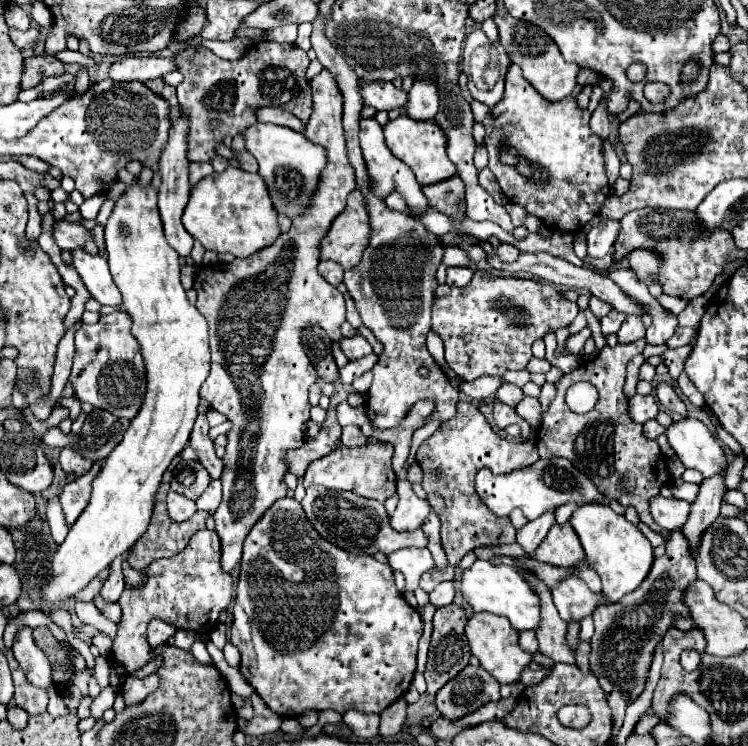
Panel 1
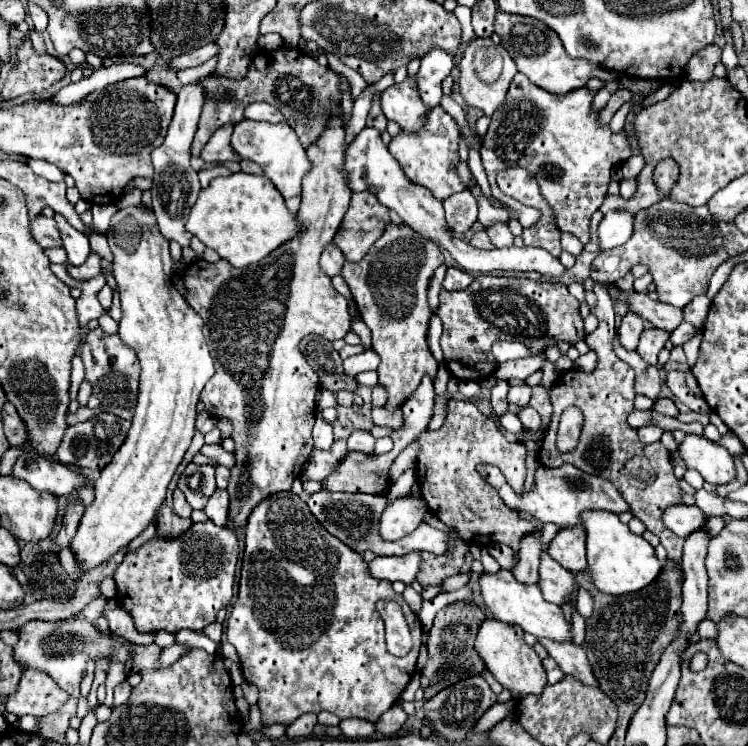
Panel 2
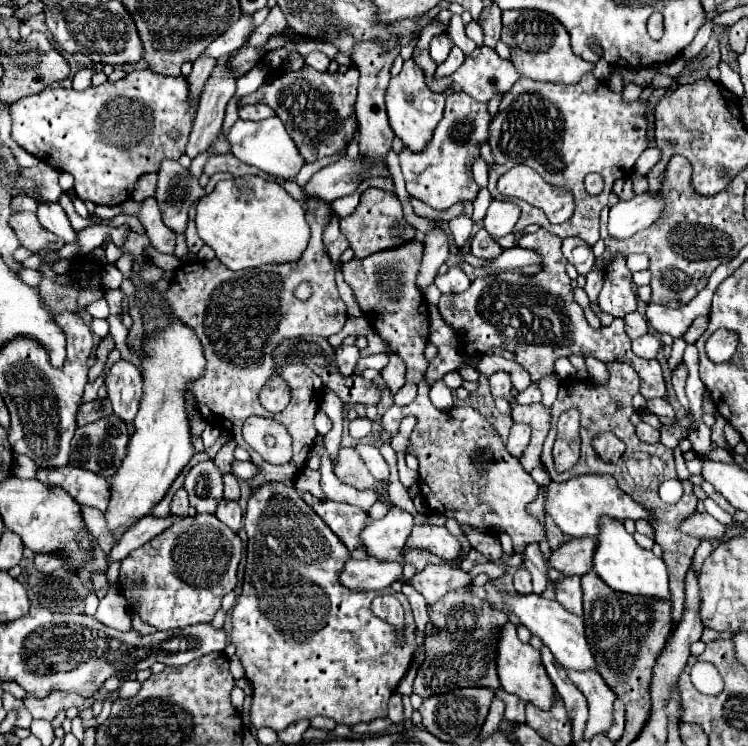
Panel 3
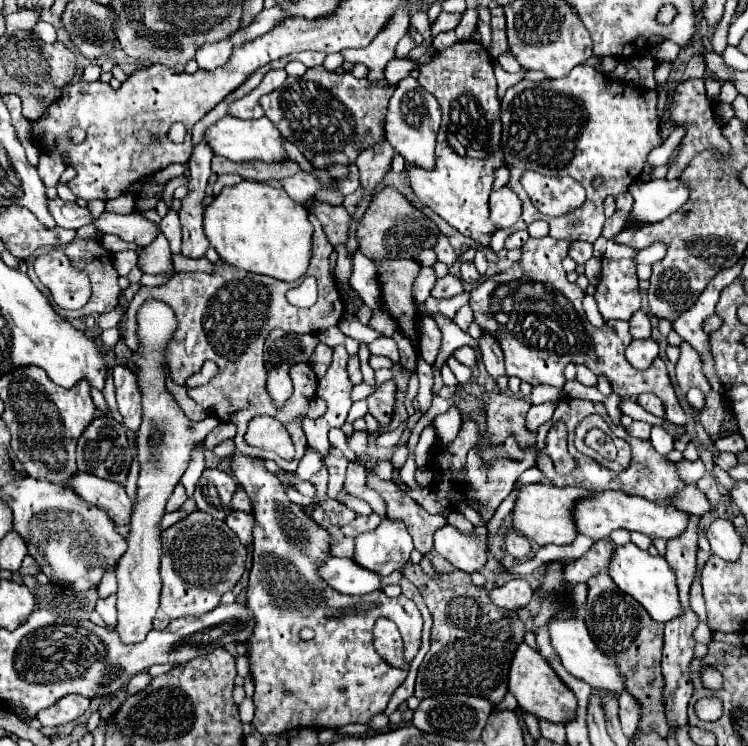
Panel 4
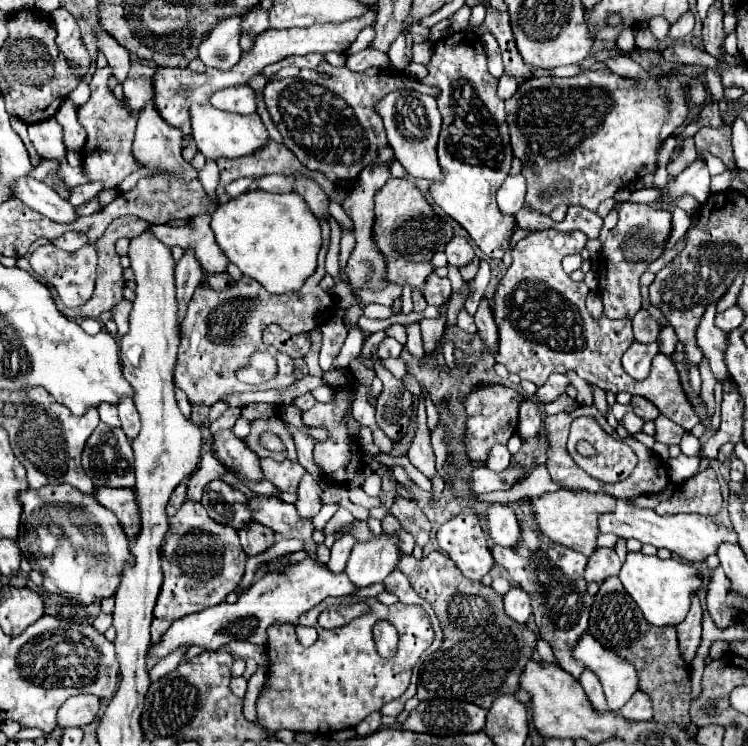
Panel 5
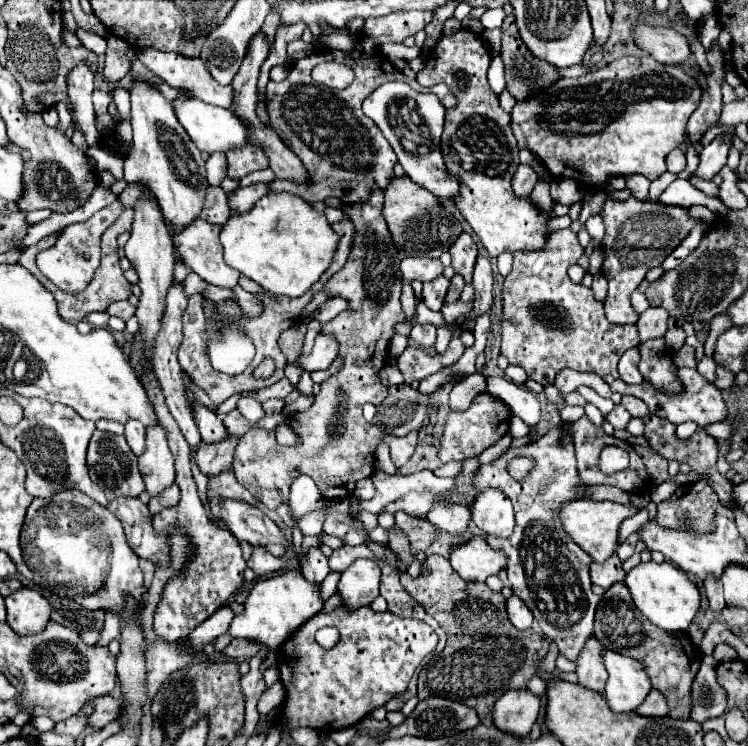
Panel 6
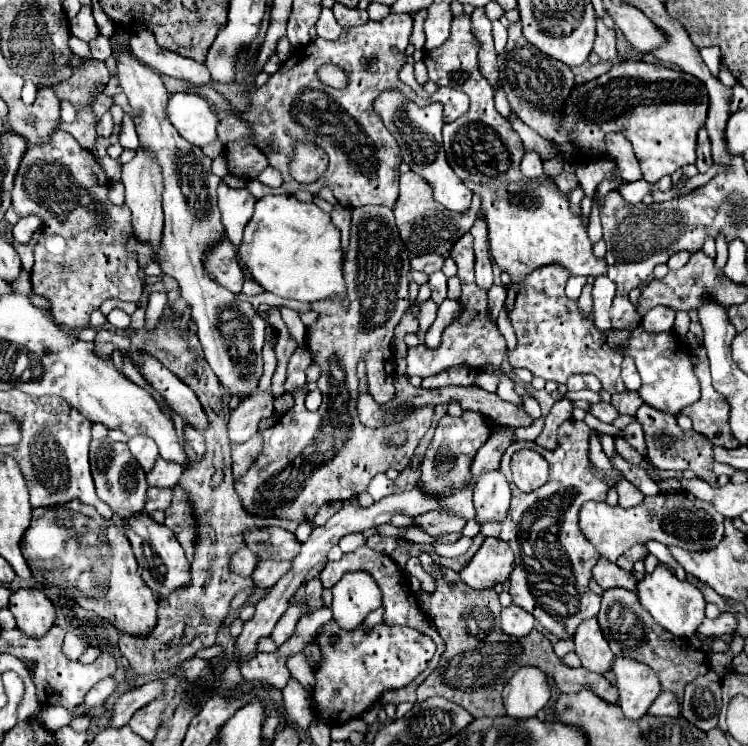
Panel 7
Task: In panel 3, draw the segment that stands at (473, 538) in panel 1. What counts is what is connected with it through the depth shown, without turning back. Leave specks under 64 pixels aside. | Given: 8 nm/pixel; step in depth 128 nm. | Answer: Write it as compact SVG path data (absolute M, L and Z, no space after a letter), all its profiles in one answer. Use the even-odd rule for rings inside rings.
M418 384L418 396L407 406L390 406L380 418L380 426L390 436L396 436L406 416L416 416L416 426L408 438L408 452L420 462L420 494L434 514L454 518L458 524L472 526L480 532L508 532L518 554L530 542L540 542L546 536L546 528L526 512L540 486L522 468L520 458L506 450L500 434L486 416L466 406L440 412L432 406L426 384ZM478 448L492 450L494 458L490 462L476 462L474 454Z

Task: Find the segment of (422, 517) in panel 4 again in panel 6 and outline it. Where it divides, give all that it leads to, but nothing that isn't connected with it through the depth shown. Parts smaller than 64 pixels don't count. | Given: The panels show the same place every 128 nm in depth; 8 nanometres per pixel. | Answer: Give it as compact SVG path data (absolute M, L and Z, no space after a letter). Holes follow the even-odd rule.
M396 512L394 518L396 518L396 526L402 528L408 534L412 554L424 552L432 544L432 540L434 540L434 526L428 520L412 518L406 512Z

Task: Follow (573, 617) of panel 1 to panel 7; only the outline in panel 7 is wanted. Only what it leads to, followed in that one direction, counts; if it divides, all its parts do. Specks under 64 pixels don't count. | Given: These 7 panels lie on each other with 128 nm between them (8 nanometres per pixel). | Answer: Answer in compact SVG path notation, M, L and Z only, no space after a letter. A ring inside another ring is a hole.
M498 470L478 478L474 486L474 508L478 524L488 520L504 520L504 516L508 516L510 486Z

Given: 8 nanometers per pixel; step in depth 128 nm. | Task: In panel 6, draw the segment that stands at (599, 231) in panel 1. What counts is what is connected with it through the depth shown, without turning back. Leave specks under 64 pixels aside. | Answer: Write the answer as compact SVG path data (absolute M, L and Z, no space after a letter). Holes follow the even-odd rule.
M728 134L726 140L722 140L718 136L708 146L704 146L700 152L700 164L692 172L692 176L700 178L700 180L712 180L720 172L720 168L726 164L730 142L732 142L732 136Z

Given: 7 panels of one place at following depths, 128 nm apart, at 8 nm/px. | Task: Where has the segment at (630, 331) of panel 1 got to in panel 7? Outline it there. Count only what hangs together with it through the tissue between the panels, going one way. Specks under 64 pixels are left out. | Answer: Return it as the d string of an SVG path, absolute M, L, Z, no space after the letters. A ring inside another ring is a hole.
M656 306L656 308L652 308L644 314L640 326L646 328L646 332L652 332L652 334L670 332L672 326L674 326L674 310L666 308L666 306Z

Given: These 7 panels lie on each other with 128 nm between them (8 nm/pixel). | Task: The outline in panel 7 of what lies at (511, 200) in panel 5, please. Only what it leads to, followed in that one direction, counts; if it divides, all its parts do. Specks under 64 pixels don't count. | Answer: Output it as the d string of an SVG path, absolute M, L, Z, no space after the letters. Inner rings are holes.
M526 152L522 158L522 164L520 164L520 172L528 180L542 176L542 158L536 152Z

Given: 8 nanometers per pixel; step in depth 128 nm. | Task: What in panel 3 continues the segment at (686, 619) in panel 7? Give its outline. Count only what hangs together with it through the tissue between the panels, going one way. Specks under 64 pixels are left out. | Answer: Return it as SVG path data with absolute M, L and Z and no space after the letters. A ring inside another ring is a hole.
M600 520L600 536L596 536L596 550L594 550L594 572L612 588L626 594L638 596L654 596L654 598L668 598L668 572L662 558L656 558L652 550L646 550L636 544L632 534L628 534L622 522L614 520Z

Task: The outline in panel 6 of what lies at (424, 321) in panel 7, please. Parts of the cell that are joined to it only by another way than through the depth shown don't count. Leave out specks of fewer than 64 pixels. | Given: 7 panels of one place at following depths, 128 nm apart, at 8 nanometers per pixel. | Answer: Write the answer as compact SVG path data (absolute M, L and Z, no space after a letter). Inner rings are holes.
M414 324L408 338L412 344L418 344L424 350L430 350L434 348L434 342L436 342L436 328L432 324Z

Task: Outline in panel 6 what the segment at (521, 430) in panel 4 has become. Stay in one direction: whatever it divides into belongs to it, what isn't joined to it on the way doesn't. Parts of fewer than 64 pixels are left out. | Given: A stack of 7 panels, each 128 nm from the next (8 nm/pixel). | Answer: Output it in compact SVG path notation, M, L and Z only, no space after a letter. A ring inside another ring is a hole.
M488 392L478 394L472 400L468 410L450 412L448 414L444 436L442 436L442 444L440 444L440 454L438 454L440 460L446 464L450 460L466 460L468 456L482 454L486 448L494 446L508 432L510 418L512 418L512 412L502 400L490 396Z

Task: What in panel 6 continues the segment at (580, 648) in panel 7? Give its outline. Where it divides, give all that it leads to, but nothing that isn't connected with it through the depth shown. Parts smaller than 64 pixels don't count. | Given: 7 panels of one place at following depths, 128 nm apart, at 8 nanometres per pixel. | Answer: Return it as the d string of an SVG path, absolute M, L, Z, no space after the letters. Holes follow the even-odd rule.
M590 638L588 644L584 646L584 650L580 652L576 674L578 674L578 684L580 686L586 686L594 692L604 694L604 682L606 682L608 674L602 666L600 652L602 652L602 646L598 644L598 640Z

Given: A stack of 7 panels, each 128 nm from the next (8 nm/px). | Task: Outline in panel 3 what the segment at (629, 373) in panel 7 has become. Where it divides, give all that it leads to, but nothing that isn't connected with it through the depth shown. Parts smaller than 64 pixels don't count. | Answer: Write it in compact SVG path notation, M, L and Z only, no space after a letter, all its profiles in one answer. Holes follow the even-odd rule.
M654 334L640 336L638 340L632 342L632 352L636 356L640 356L640 358L646 358L646 360L656 358L656 354L660 352L660 340L658 340L658 336L654 336Z

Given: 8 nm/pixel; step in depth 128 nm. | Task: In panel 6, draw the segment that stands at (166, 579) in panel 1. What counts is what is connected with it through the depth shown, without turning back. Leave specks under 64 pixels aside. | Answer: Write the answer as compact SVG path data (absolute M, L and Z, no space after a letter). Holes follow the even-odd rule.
M146 372L140 379L154 407L159 424L168 428L170 450L176 458L176 484L182 490L182 498L180 498L178 506L172 510L174 512L172 526L168 526L166 530L160 530L160 532L172 534L172 532L184 528L184 532L188 532L188 536L192 536L192 544L196 544L196 548L192 548L192 552L188 556L188 560L192 560L192 564L188 564L188 572L184 572L184 576L174 576L168 580L168 584L164 588L164 596L162 596L162 600L156 608L156 616L154 616L156 636L160 636L162 640L178 640L178 638L188 636L188 632L194 630L194 626L202 624L208 616L212 616L218 608L222 608L240 590L240 586L244 584L246 562L242 558L238 540L226 528L220 528L214 522L210 522L210 518L206 514L206 506L198 498L196 482L194 482L194 476L190 470L190 446L184 440L176 420L170 414L160 389L161 386L158 381L155 381L157 380L155 374Z

